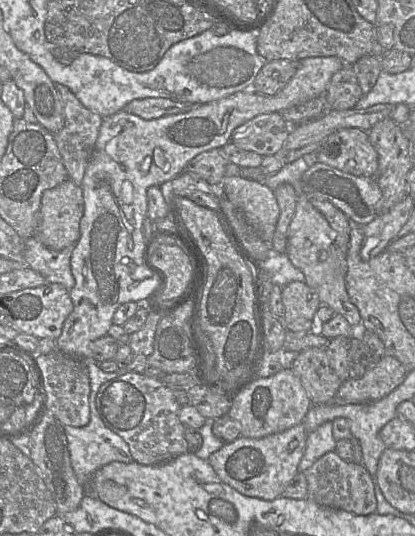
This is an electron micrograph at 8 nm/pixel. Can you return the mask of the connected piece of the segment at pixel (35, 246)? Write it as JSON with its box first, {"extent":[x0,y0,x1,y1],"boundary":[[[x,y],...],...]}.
{"extent":[22,236,75,290],"boundary":[[[36,236],[24,240],[22,260],[43,276],[46,283],[59,283],[67,290],[75,286],[71,255],[75,245],[55,251],[44,246]]]}

